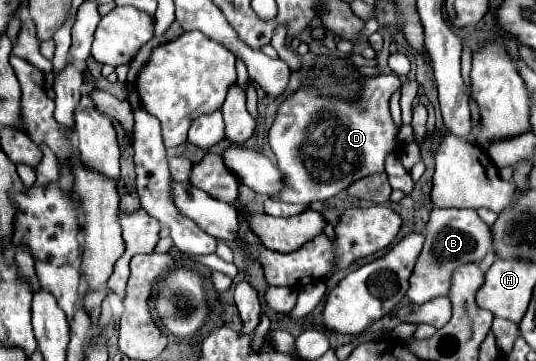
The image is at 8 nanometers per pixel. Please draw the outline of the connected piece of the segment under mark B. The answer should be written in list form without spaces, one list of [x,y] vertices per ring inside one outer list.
[[[434,208],[424,234],[426,234],[426,242],[416,260],[416,268],[410,276],[410,288],[406,292],[412,304],[424,304],[436,296],[448,296],[448,286],[456,266],[462,266],[468,262],[472,264],[482,262],[486,252],[492,246],[490,226],[480,220],[476,210]]]

